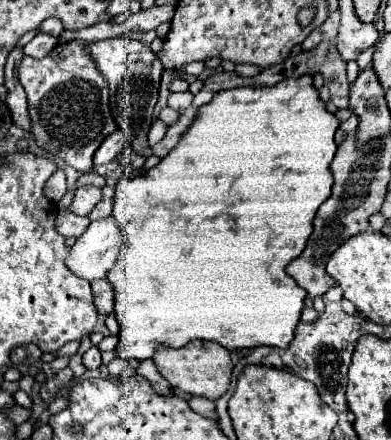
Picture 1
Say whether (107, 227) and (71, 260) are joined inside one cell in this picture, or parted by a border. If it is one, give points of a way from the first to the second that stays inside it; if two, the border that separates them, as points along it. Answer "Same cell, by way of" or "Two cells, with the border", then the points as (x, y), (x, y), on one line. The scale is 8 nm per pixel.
Same cell, by way of (89, 247)

